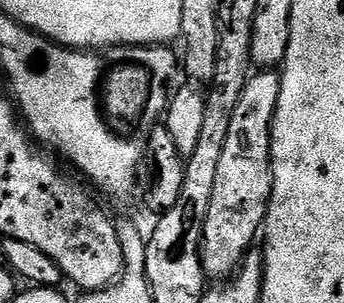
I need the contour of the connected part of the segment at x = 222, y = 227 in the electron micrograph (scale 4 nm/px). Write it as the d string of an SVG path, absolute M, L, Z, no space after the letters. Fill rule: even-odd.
M259 70L251 74L240 97L240 105L236 105L228 138L224 141L224 153L220 156L220 169L216 172L212 205L208 205L208 221L204 221L202 267L211 280L231 278L251 254L253 247L250 246L263 230L274 184L270 146L281 84L282 77L277 70Z

